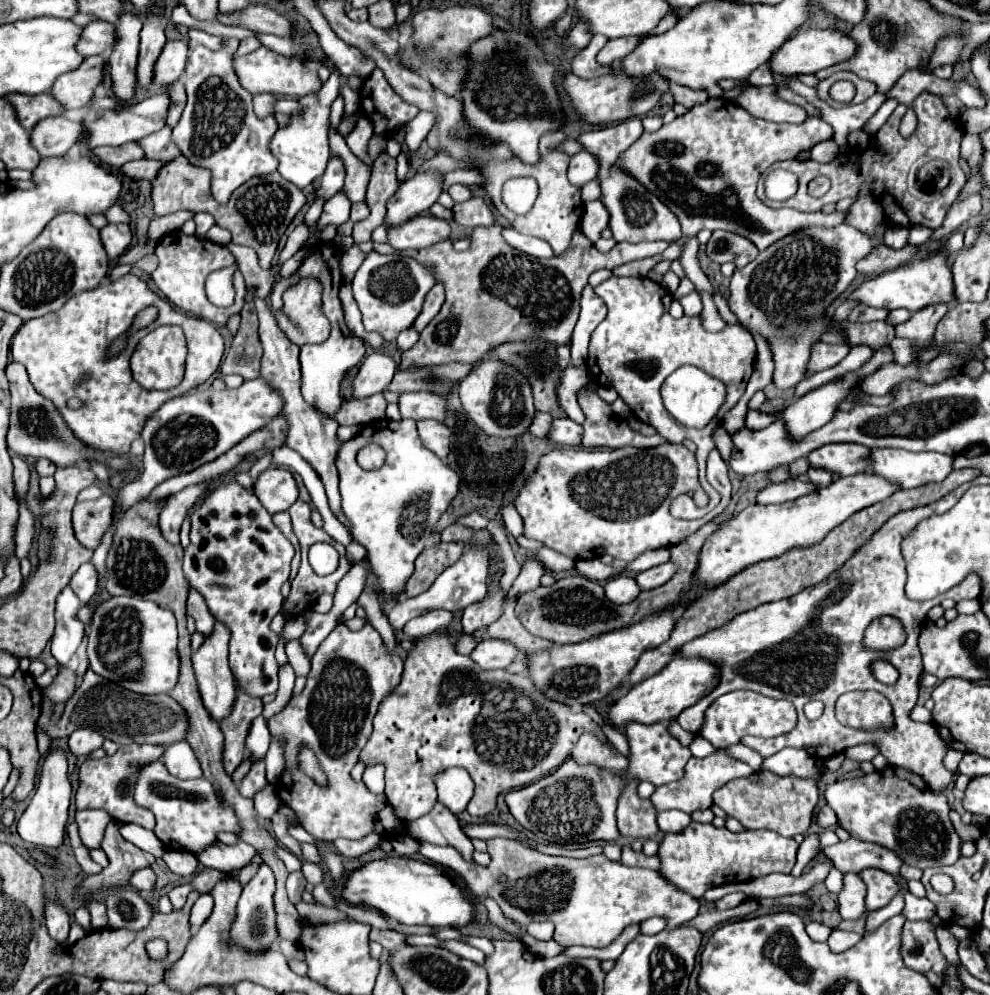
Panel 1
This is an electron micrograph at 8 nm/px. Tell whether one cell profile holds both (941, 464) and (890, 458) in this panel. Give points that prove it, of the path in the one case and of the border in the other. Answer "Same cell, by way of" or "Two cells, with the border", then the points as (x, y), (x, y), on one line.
Same cell, by way of (915, 463)

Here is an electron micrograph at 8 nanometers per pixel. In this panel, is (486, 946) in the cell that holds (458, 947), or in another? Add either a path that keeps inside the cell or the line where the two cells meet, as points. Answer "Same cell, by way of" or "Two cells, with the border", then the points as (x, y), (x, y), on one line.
Two cells, with the border (461, 940), (463, 940), (464, 943), (477, 947), (478, 949), (480, 949), (480, 951), (483, 951), (485, 957)

